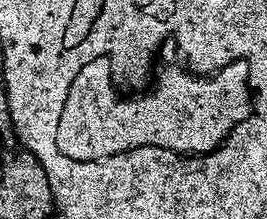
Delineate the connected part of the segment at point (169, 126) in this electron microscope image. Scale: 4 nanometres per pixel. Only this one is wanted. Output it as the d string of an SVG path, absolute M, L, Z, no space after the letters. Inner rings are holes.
M90 57L88 62L77 72L77 76L73 76L73 84L69 84L69 96L65 96L65 108L61 108L61 120L57 120L57 148L62 154L71 154L74 151L74 146L77 149L83 150L103 150L99 152L110 152L111 154L123 154L126 150L133 148L145 148L146 146L156 146L162 150L170 150L172 152L182 149L187 152L195 146L195 138L216 138L215 140L222 140L228 138L230 134L237 128L237 124L241 124L247 119L247 92L246 92L246 74L247 66L240 64L240 62L230 62L228 66L224 66L222 70L214 71L204 82L195 81L195 78L188 78L187 75L179 73L179 70L170 70L170 81L163 83L161 87L157 87L153 92L145 92L139 99L125 98L119 94L111 98L111 94L116 90L107 90L107 82L103 82L103 78L107 78L107 69L111 67L111 61L106 58Z

